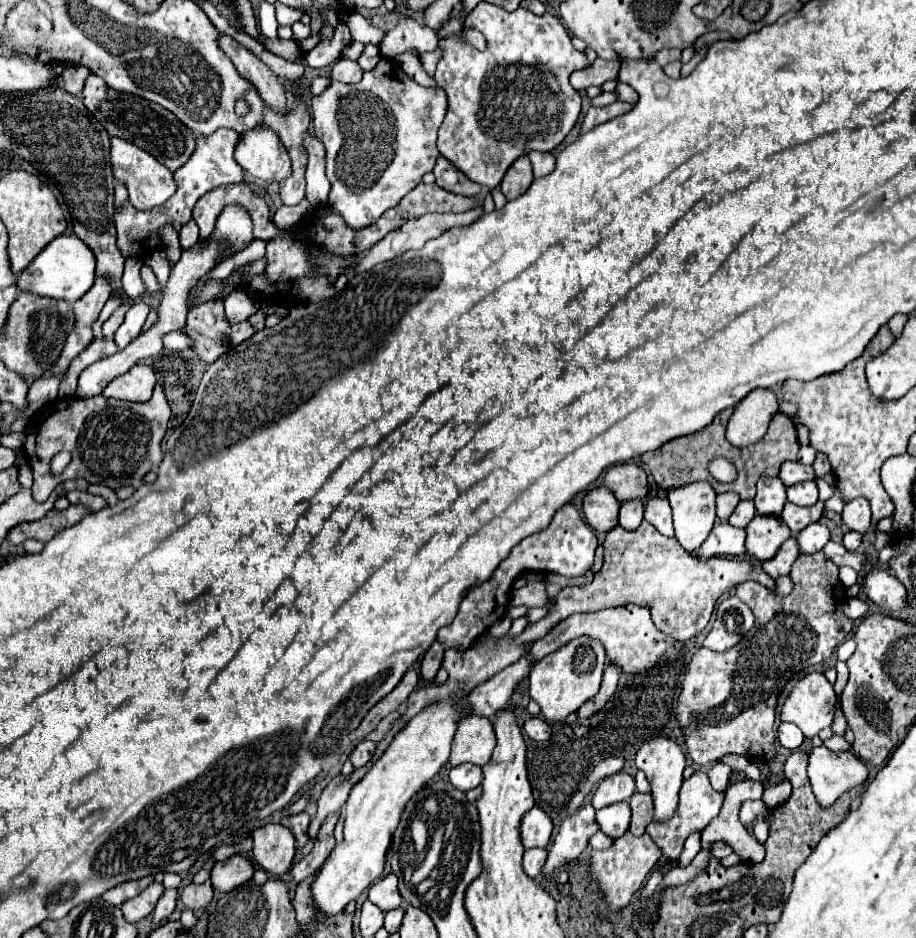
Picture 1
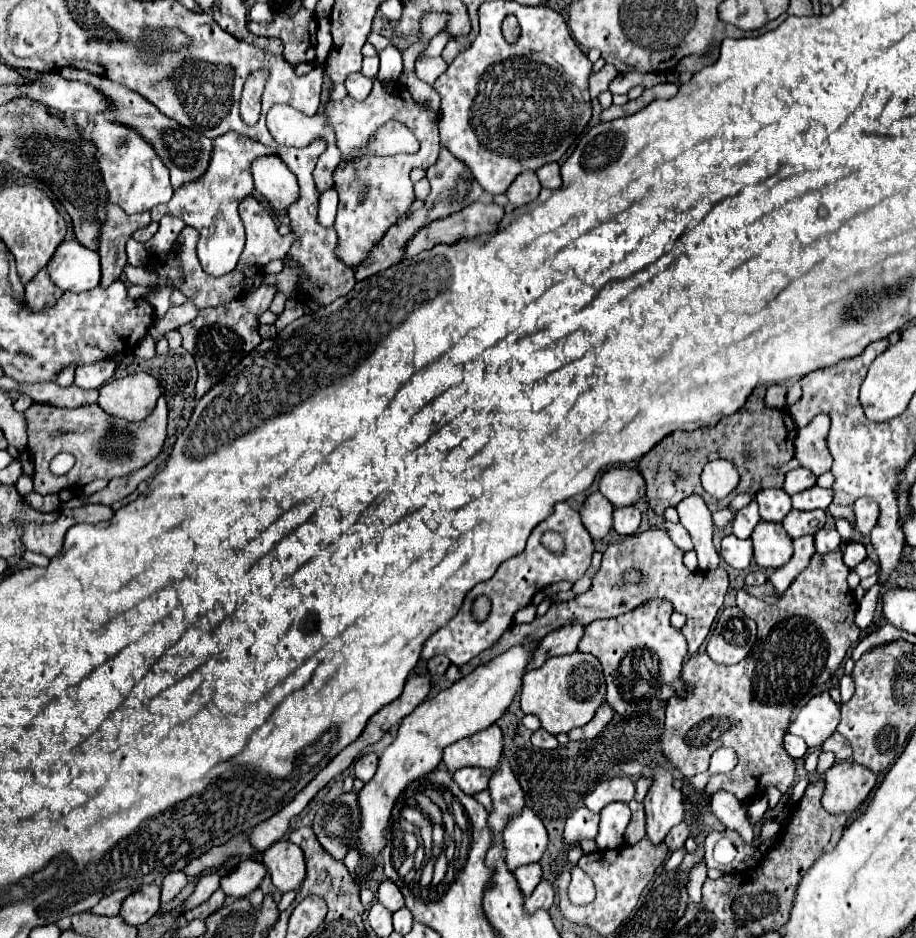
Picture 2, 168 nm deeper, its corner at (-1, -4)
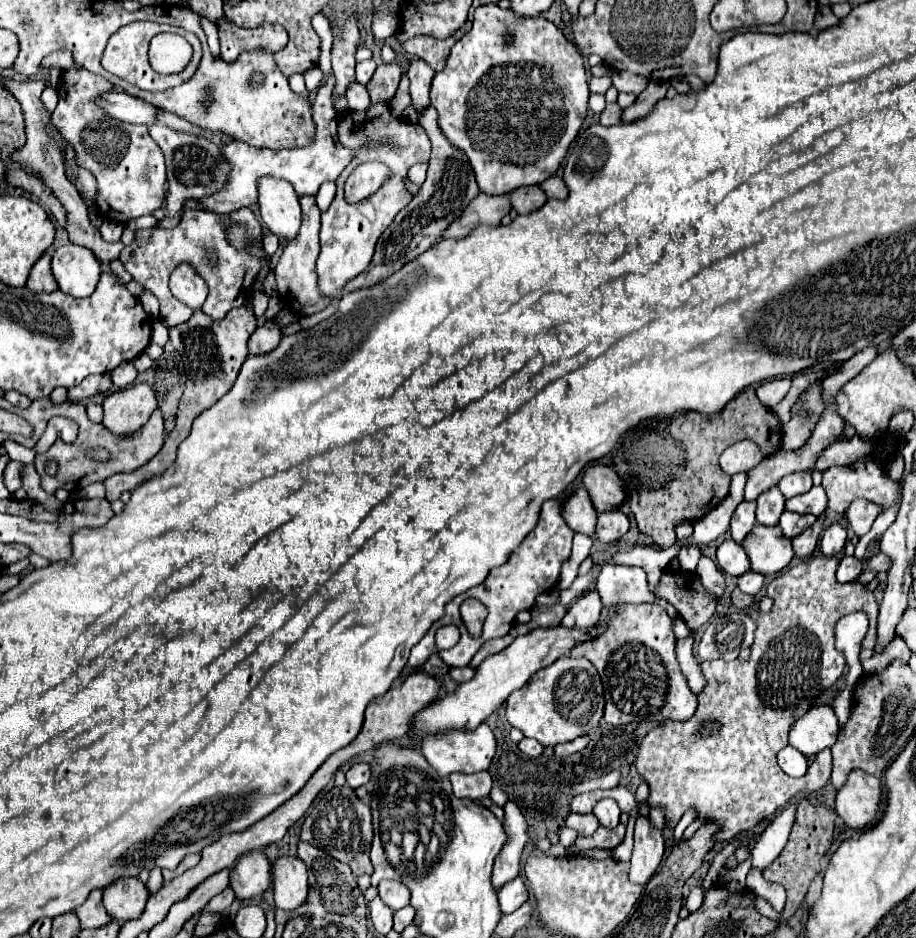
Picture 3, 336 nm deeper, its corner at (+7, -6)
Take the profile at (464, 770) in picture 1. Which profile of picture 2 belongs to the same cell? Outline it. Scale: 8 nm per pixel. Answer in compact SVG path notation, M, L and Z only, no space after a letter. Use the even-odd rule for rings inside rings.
M459 768L457 772L453 772L453 780L455 784L469 796L481 792L487 788L487 782L491 778L491 770L485 768Z

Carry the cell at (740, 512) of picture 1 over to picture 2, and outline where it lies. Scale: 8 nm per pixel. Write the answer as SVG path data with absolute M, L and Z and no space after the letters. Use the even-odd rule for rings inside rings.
M753 500L747 508L741 508L737 512L735 520L731 522L733 524L733 534L739 536L739 538L749 538L759 520L761 518L759 518L759 512L757 512L757 502Z

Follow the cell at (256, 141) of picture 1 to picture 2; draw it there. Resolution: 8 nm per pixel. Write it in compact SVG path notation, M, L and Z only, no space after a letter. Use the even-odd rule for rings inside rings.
M263 156L251 162L251 174L255 190L261 192L267 202L277 210L287 210L299 196L295 174L283 164L279 156Z

